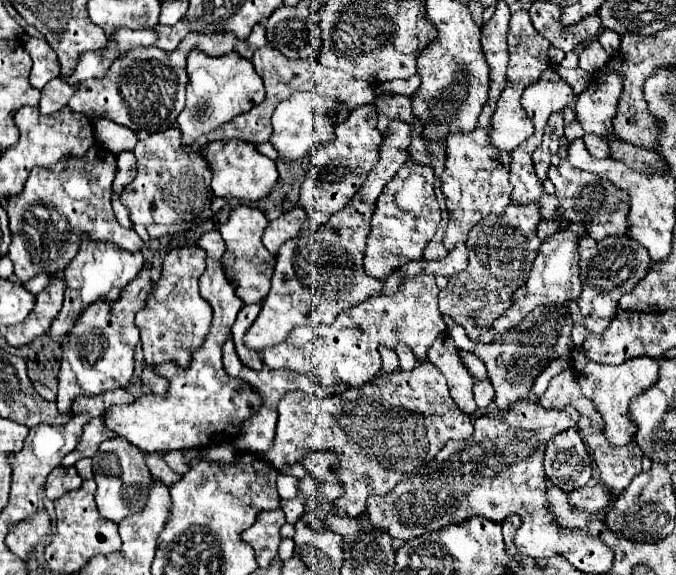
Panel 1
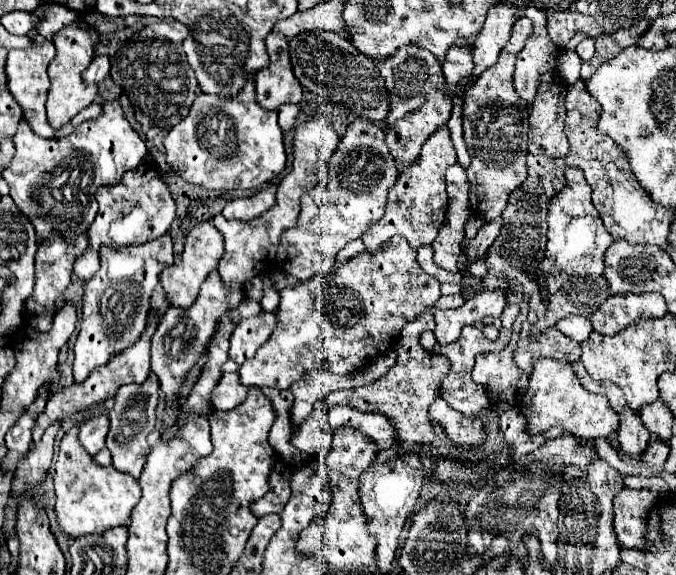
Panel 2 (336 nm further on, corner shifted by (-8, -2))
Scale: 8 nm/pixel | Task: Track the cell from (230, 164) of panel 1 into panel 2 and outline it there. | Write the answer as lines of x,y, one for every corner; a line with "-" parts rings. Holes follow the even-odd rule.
246,74
246,84
236,96
218,96
218,94
200,94
186,118
182,118
164,138
166,160
178,176
186,182
210,188
210,190
248,190
266,184
286,166
286,152
282,144
282,130
278,126
278,112
266,110
256,102
256,84
254,76

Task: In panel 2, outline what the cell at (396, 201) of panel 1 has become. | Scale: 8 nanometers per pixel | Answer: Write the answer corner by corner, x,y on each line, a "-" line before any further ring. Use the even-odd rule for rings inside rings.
438,126
438,130
424,142
418,160
414,164
404,166
398,176
398,184
390,190
386,214
378,224
372,224
368,232
362,234
362,240
366,244
368,252
376,252
382,248
394,234
402,234
408,238
408,244
412,248
420,248
424,244
432,244
438,236
438,228
444,222
444,214
448,208
448,194
446,194
446,168
456,164
456,150
450,138
448,126

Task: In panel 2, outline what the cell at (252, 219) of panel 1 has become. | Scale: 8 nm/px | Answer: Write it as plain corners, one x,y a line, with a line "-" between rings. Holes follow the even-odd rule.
270,186
270,188
264,188
260,192
256,192
254,196
250,198
238,198
238,200
230,200
222,214
226,220
252,220
256,216
260,216
264,210
268,210
270,206
274,206
276,202
276,186

